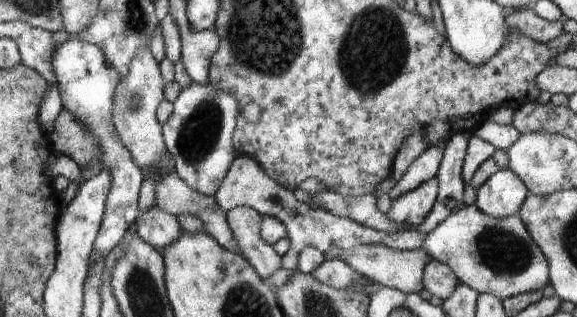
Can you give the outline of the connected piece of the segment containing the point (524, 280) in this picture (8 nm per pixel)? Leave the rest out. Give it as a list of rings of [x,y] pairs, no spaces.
[[[465,205],[433,232],[428,232],[421,248],[431,258],[449,266],[459,283],[477,294],[491,293],[499,300],[519,296],[519,293],[539,292],[549,282],[547,259],[518,214],[497,220],[479,212],[475,205]]]

